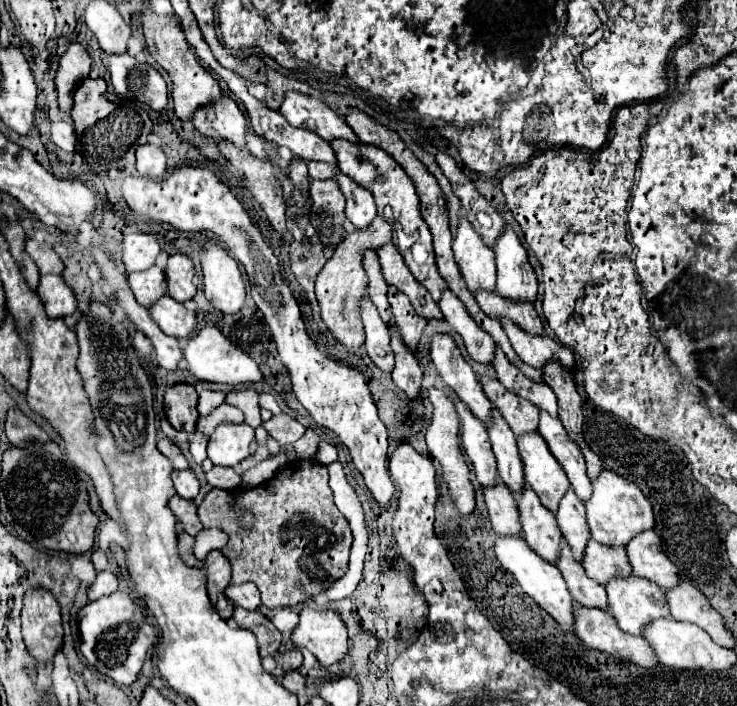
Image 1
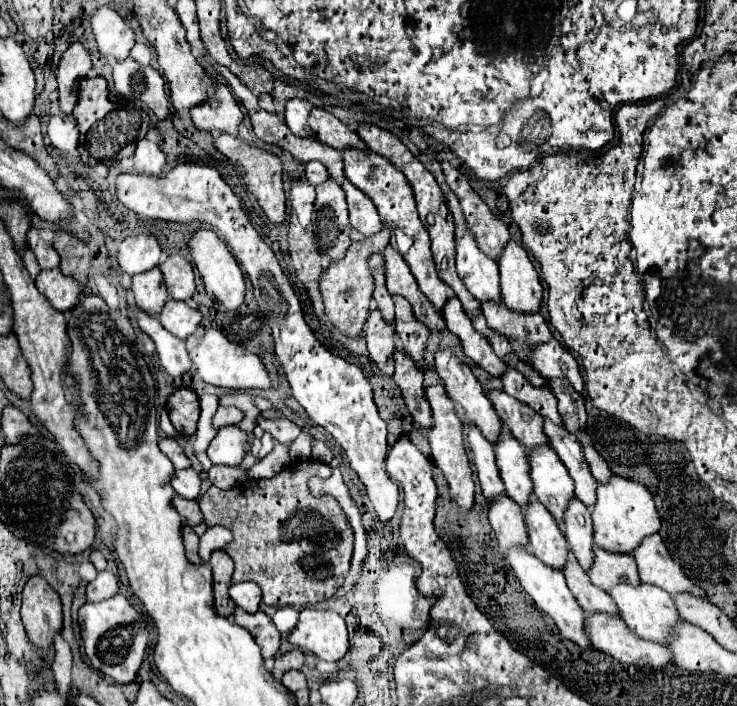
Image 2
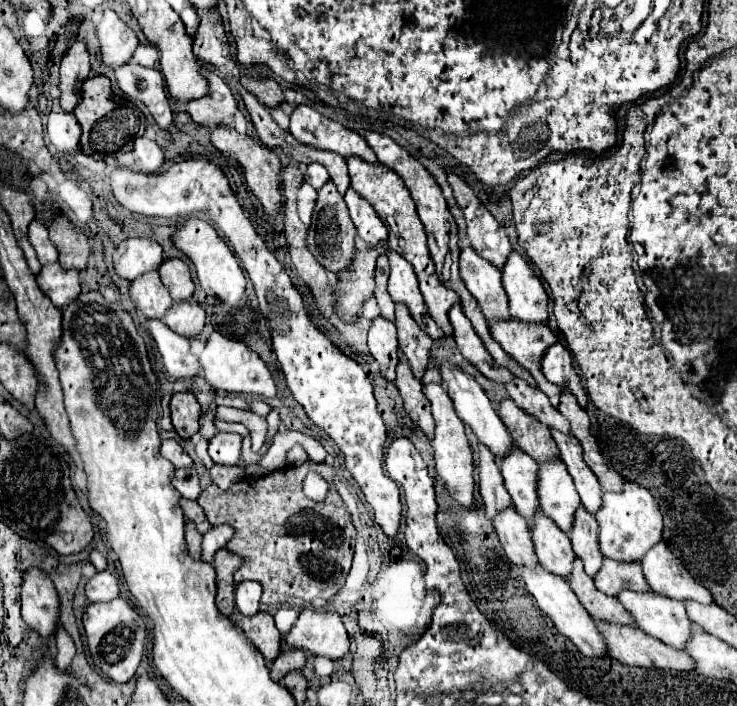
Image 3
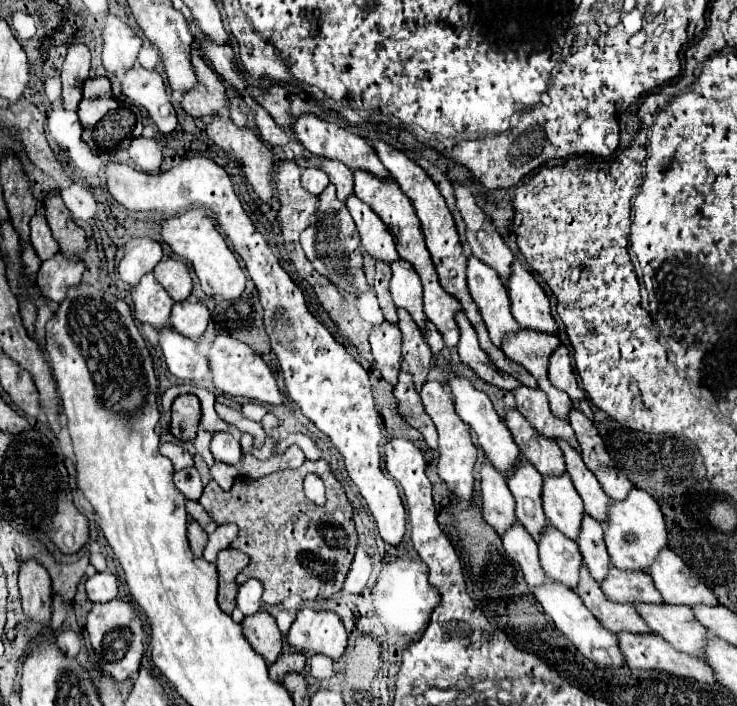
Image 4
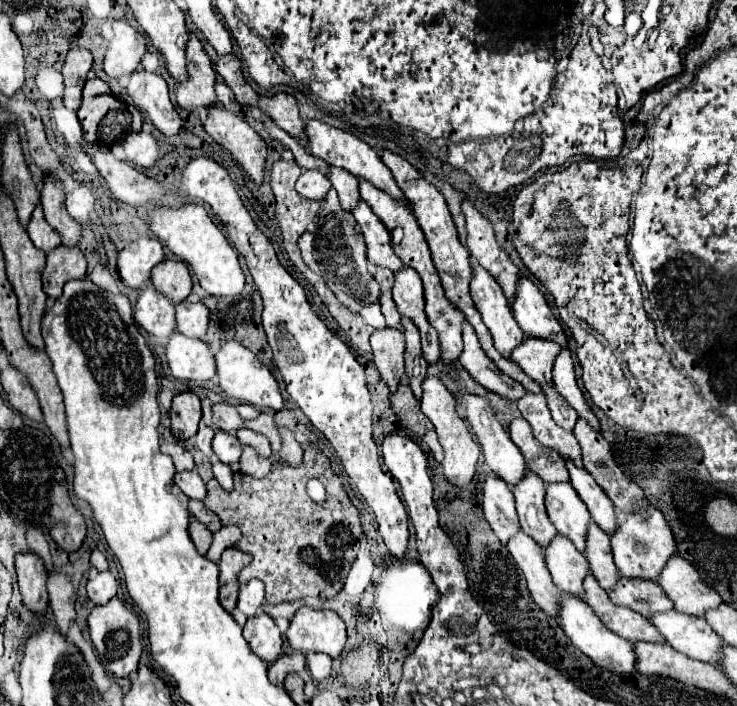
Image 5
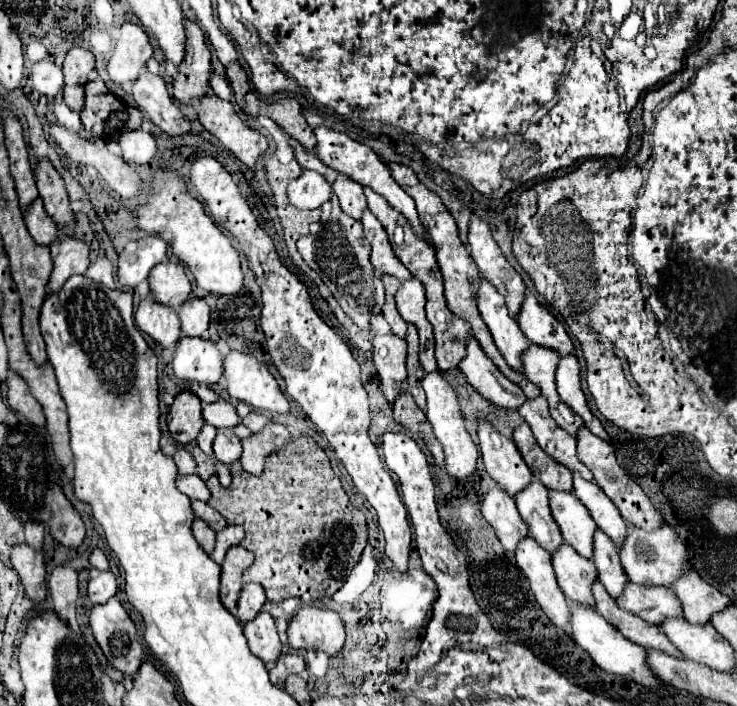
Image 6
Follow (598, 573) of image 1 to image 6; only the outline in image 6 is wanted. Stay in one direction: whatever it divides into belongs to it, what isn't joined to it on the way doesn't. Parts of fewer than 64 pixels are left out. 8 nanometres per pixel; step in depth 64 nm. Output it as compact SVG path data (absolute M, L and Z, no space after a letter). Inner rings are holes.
M628 582L626 590L620 598L616 598L616 604L648 624L660 626L664 620L670 618L684 618L680 600L676 600L676 594L670 588L662 586L638 586Z

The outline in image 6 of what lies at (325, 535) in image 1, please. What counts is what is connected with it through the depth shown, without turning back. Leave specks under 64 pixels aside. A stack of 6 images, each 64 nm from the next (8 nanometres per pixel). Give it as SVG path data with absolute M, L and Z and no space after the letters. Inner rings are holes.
M300 436L280 450L272 452L266 458L264 472L260 476L248 474L240 466L240 462L230 466L230 474L232 484L228 488L220 484L218 474L210 476L210 480L206 482L212 492L208 504L218 510L228 524L242 524L246 530L246 538L240 542L240 546L254 552L256 560L244 572L242 580L260 584L270 602L282 602L286 598L302 594L310 594L312 600L318 600L332 596L338 588L342 588L348 574L358 564L362 550L366 548L368 526L364 514L350 504L338 476L330 468L330 460L324 450L310 436Z

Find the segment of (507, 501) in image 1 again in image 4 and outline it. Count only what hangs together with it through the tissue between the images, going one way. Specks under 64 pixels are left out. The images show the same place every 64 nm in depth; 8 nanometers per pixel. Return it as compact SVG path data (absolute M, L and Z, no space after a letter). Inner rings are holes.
M514 524L502 536L502 544L504 544L506 554L514 562L520 564L530 588L536 588L546 582L546 576L544 576L544 570L542 570L540 558L538 558L538 542L528 532L524 532L522 524Z

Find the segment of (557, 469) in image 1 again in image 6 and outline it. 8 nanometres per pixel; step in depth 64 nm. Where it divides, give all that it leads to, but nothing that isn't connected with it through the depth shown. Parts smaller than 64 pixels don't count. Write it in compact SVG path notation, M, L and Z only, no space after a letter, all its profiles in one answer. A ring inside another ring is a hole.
M550 490L552 516L558 522L564 542L568 542L580 556L592 558L592 532L596 532L596 522L590 512L572 492Z

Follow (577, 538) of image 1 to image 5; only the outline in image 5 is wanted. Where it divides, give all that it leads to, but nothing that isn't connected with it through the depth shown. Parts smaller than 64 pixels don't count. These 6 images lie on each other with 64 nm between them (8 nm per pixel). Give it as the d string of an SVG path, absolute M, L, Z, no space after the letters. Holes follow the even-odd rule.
M594 522L590 524L586 544L586 558L594 578L602 584L604 590L612 590L620 578L620 572L616 572L616 564L612 564L612 546L608 544L606 532L600 530Z

